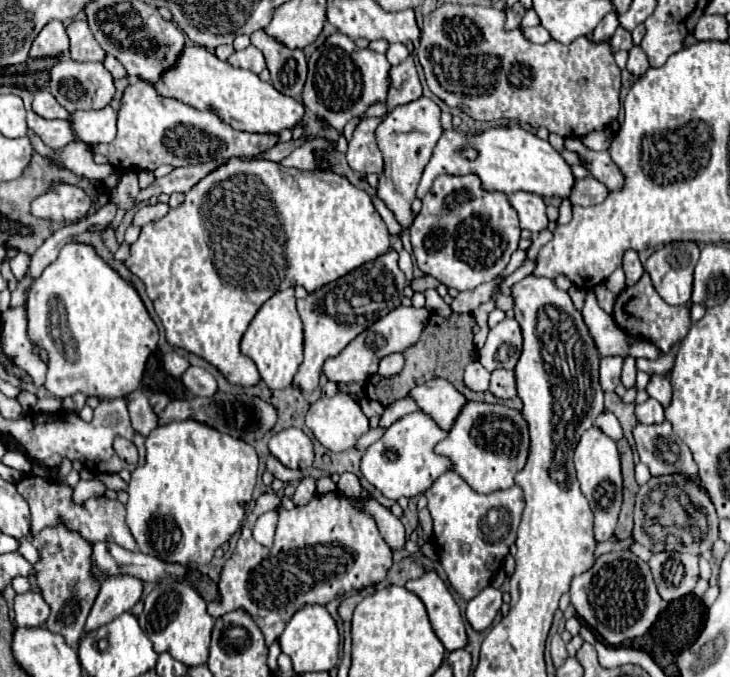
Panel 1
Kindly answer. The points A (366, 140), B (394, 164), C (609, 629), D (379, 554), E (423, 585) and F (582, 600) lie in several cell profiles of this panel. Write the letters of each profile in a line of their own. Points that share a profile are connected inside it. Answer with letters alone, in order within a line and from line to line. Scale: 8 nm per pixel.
A
B
C F
D
E

